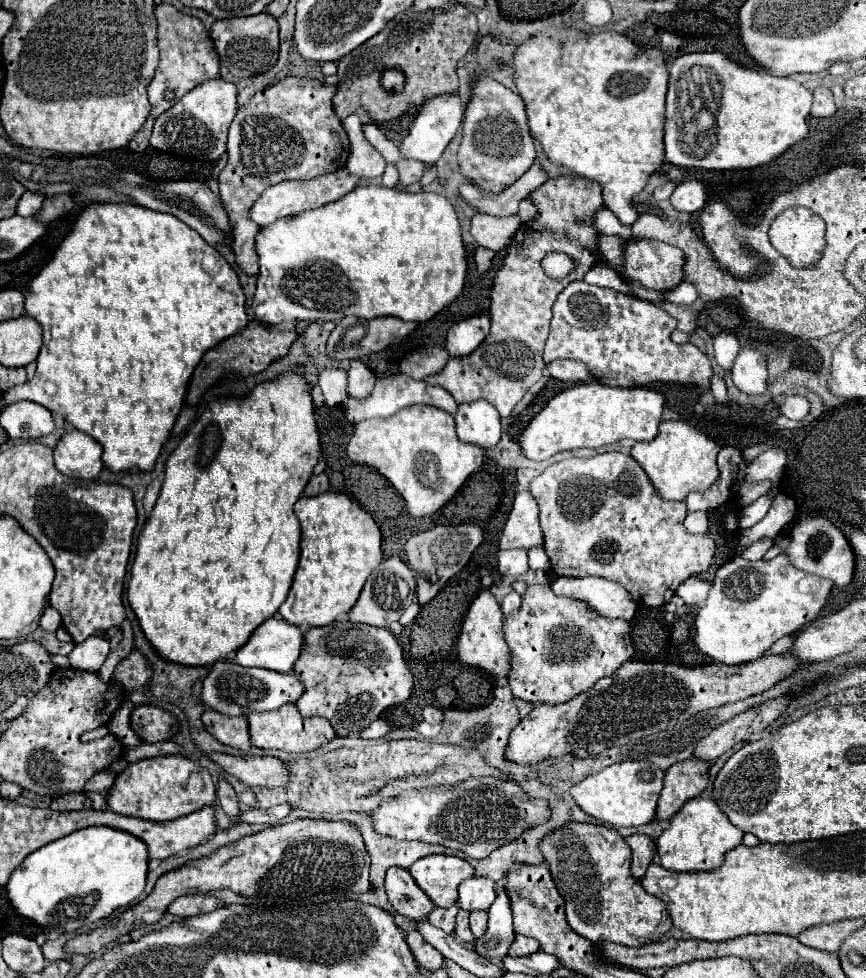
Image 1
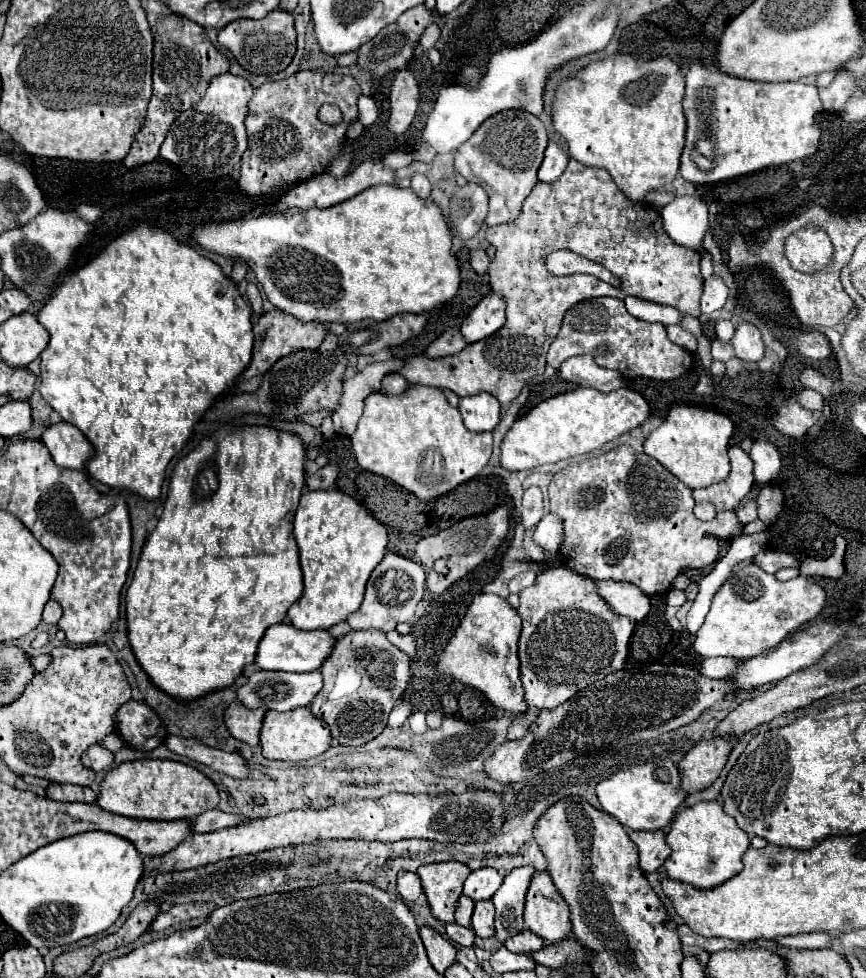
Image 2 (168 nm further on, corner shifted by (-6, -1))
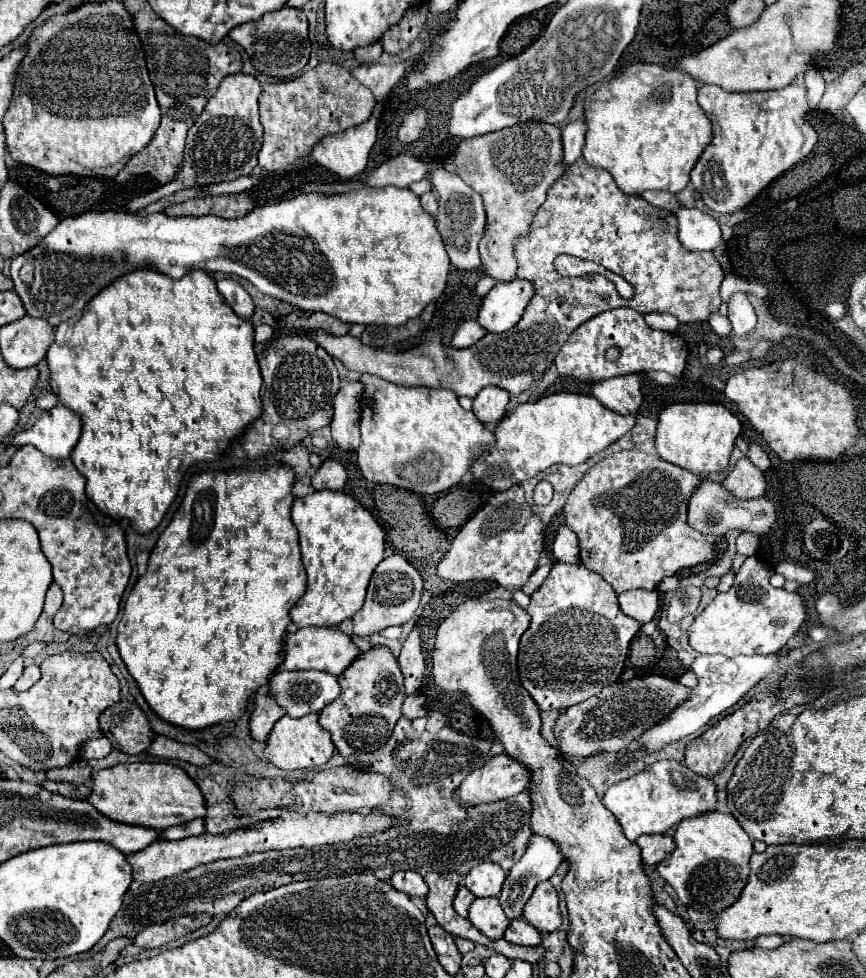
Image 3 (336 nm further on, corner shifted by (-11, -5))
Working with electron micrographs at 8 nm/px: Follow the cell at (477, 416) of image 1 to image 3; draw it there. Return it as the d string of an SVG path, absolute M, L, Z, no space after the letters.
M489 386L483 388L473 400L473 412L479 422L499 422L505 416L505 404L509 402L509 394L501 388Z

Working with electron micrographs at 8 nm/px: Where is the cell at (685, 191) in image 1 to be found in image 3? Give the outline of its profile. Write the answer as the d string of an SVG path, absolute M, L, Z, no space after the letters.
M683 206L675 216L679 224L679 242L687 250L713 250L719 244L721 228L711 214Z

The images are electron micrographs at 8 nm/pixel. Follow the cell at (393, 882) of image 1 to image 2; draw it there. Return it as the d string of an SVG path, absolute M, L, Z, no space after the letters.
M400 872L400 874L398 874L398 894L400 894L410 906L412 906L412 904L426 906L426 896L424 896L420 878L418 878L418 874L414 874L414 872Z

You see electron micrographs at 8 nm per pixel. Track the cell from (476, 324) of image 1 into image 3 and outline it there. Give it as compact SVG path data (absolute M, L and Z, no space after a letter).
M523 280L499 282L491 288L491 292L483 298L477 322L493 334L505 332L513 328L533 294L533 286Z

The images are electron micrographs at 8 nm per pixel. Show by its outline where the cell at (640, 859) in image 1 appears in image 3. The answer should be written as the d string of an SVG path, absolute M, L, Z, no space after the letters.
M643 834L635 842L641 848L643 864L647 866L657 866L659 862L663 862L663 858L667 858L673 852L673 838L669 834Z

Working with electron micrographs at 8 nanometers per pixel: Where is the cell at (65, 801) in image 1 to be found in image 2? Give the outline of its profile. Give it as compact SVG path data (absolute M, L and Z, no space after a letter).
M52 782L46 788L46 796L58 802L96 802L96 794L88 786L76 786L76 784L58 784Z

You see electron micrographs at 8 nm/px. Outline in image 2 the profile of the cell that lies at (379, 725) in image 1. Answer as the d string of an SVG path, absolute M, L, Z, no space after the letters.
M402 700L402 702L398 702L398 704L394 706L394 710L390 712L388 724L394 726L394 728L400 728L400 726L404 726L404 722L408 720L410 714L412 714L412 704L406 702L406 700Z

